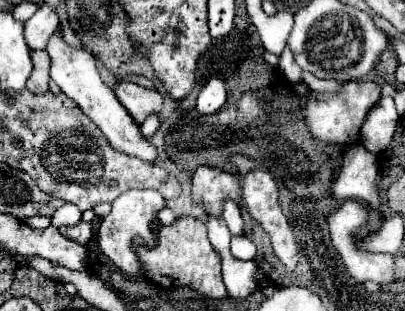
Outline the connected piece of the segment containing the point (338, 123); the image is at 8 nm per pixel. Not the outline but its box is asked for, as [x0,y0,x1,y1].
[302,82,380,146]

